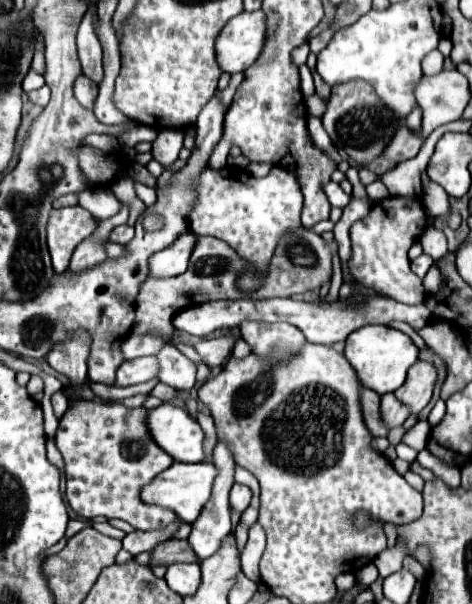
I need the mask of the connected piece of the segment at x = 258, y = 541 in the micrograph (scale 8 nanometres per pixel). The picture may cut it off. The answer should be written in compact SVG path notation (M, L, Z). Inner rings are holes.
M256 523L249 529L246 546L240 556L241 570L248 579L259 583L259 562L266 546L266 537L262 527Z

